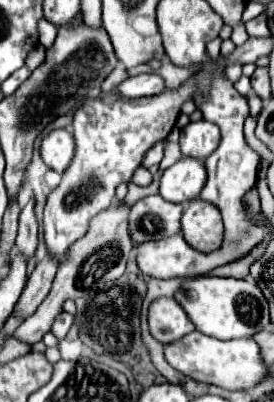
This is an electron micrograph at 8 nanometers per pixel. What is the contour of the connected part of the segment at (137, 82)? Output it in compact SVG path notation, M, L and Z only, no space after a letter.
M136 75L136 77L128 77L126 81L122 81L118 85L118 91L126 97L150 97L150 95L158 95L166 89L164 79L160 75Z

